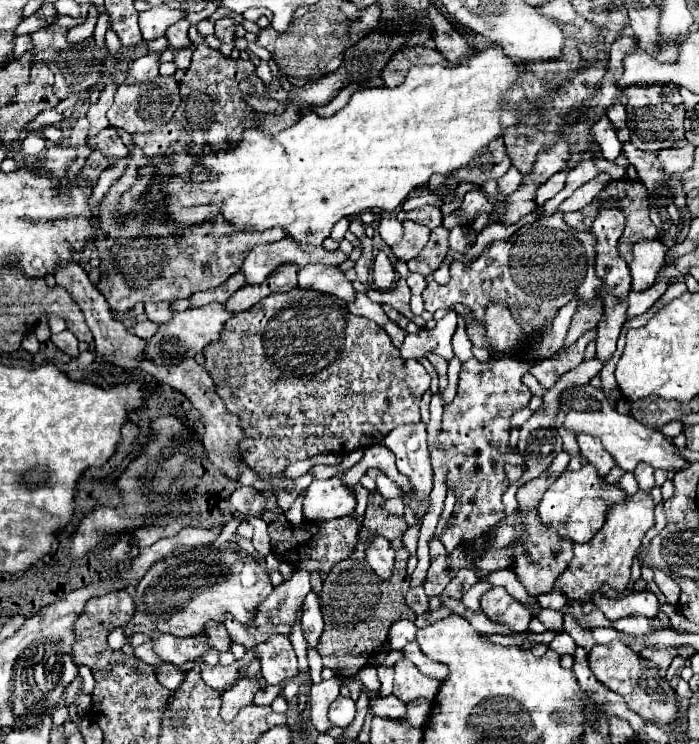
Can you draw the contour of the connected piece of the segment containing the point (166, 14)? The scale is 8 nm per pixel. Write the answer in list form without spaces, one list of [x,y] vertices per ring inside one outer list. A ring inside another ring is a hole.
[[[154,6],[146,12],[140,12],[140,30],[144,40],[152,40],[158,36],[164,36],[166,28],[172,26],[174,22],[182,20],[186,12],[180,10],[170,10],[166,6]]]

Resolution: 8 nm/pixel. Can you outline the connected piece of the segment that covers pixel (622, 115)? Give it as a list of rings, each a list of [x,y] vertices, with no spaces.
[[[618,102],[618,104],[610,106],[606,116],[610,118],[610,122],[614,124],[614,128],[616,128],[616,130],[622,130],[622,128],[626,126],[626,108],[624,108],[624,104],[620,104],[620,102]]]

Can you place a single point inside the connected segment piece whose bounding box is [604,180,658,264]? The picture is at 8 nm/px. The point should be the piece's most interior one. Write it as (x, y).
(634, 199)

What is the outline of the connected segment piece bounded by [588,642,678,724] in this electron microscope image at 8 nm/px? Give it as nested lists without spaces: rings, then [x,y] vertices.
[[[612,642],[606,646],[596,644],[588,652],[588,660],[590,660],[592,674],[612,692],[618,692],[626,700],[626,704],[634,712],[638,712],[644,720],[670,724],[672,720],[678,718],[676,692],[666,682],[666,672],[660,670],[658,666],[652,666],[640,653],[632,652],[632,648],[626,646],[624,642]]]

